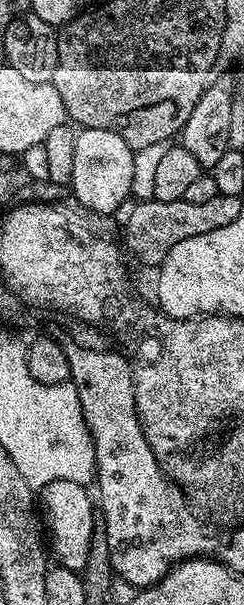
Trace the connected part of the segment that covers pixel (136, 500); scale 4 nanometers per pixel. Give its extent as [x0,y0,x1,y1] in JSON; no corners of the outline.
[71,350,215,588]

